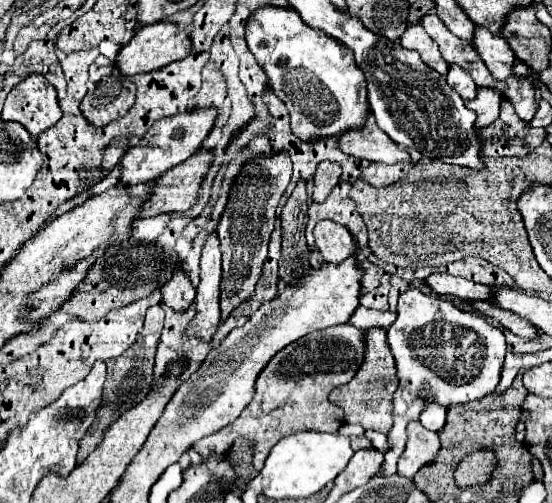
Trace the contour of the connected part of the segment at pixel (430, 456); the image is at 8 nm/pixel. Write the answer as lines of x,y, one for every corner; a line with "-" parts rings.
418,420
408,424
408,442
406,450
398,460
398,472
406,478
412,478
420,466
432,462
440,450
438,432
424,428

